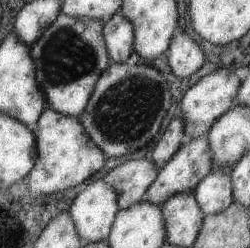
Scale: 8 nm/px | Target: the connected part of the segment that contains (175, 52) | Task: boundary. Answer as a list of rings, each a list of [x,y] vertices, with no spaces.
[[[176,26],[172,39],[169,43],[167,52],[167,64],[169,71],[175,77],[189,77],[191,73],[195,73],[201,65],[203,65],[203,51],[201,47],[181,31],[181,27]]]

